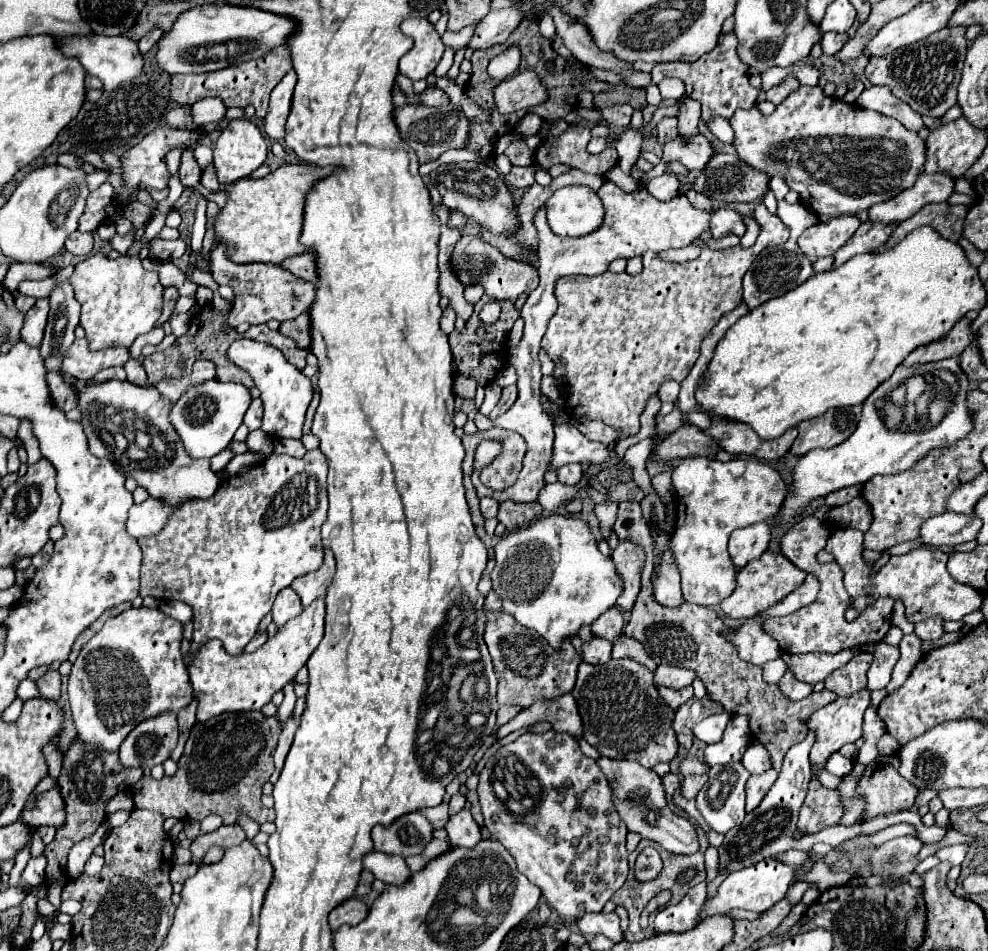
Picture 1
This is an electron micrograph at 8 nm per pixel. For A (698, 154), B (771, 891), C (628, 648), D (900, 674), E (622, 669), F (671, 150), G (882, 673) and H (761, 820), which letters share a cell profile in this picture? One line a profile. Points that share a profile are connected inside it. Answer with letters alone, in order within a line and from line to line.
A F
B
C
D
E
G
H

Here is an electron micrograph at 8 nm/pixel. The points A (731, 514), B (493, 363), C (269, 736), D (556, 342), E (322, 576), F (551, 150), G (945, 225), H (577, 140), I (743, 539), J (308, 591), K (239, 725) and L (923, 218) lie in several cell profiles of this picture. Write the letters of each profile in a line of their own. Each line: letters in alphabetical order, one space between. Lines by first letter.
A
B
C K
D
E J
F H
G L
I

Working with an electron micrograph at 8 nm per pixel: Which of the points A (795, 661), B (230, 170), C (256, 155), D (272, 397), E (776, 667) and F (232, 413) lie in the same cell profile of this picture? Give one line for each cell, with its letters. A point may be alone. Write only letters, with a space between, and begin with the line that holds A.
A
B C
D
E
F

